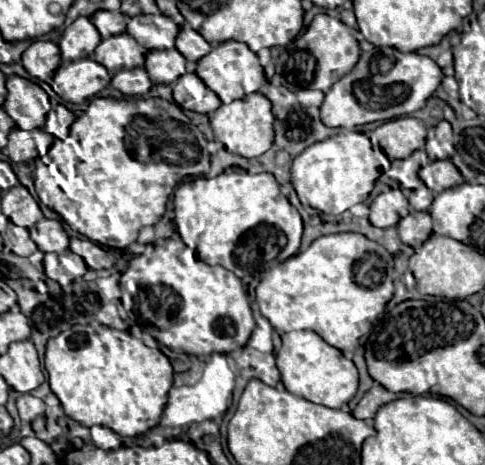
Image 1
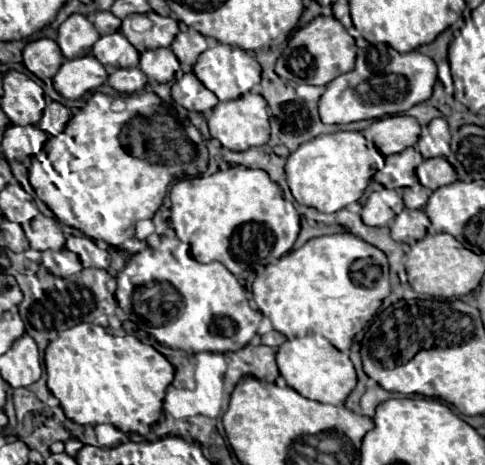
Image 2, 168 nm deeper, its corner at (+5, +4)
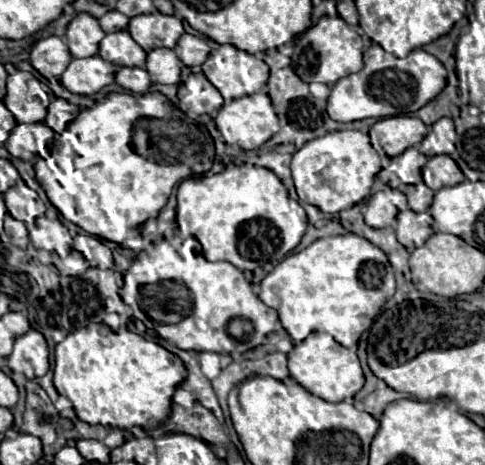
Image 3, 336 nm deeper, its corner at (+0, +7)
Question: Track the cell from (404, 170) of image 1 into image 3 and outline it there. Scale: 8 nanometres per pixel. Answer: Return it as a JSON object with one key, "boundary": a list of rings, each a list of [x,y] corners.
{"boundary":[[[409,147],[401,155],[393,157],[389,167],[381,170],[377,177],[391,188],[398,188],[401,183],[419,183],[423,181],[421,169],[428,159],[415,147]]]}

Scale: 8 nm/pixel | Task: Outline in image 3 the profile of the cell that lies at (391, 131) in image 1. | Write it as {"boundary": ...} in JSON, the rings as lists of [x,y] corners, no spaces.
{"boundary":[[[395,115],[379,119],[369,130],[370,142],[381,157],[395,157],[407,147],[423,141],[427,135],[427,125],[417,117]]]}

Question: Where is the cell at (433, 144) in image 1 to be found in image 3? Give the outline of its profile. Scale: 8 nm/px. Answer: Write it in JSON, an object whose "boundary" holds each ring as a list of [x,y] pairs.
{"boundary":[[[443,117],[429,126],[427,136],[419,143],[419,150],[427,157],[441,154],[451,155],[456,151],[457,138],[453,120]]]}

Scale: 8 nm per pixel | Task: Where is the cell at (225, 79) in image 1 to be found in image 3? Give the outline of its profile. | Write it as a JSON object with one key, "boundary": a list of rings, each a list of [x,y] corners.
{"boundary":[[[219,45],[201,67],[225,101],[261,91],[269,79],[269,67],[255,55],[233,45]]]}

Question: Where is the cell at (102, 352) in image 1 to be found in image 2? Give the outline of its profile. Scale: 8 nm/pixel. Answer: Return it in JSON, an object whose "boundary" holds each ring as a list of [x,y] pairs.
{"boundary":[[[78,324],[58,334],[54,342],[48,344],[44,354],[48,388],[60,400],[66,418],[76,424],[112,424],[122,432],[138,432],[146,436],[152,424],[162,414],[162,400],[166,388],[174,378],[174,366],[152,346],[140,342],[136,336],[112,336],[106,328],[96,324]]]}

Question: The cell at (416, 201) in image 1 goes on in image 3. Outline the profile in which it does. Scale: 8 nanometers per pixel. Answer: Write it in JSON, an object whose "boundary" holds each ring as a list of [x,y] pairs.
{"boundary":[[[417,183],[417,185],[401,185],[399,187],[405,195],[407,195],[407,201],[409,201],[409,207],[413,211],[427,211],[431,207],[431,201],[433,201],[433,191],[425,185],[425,183]]]}

